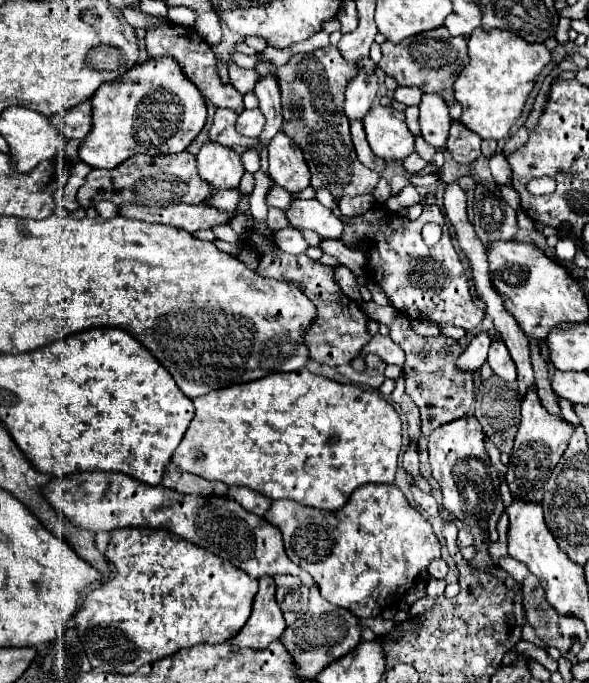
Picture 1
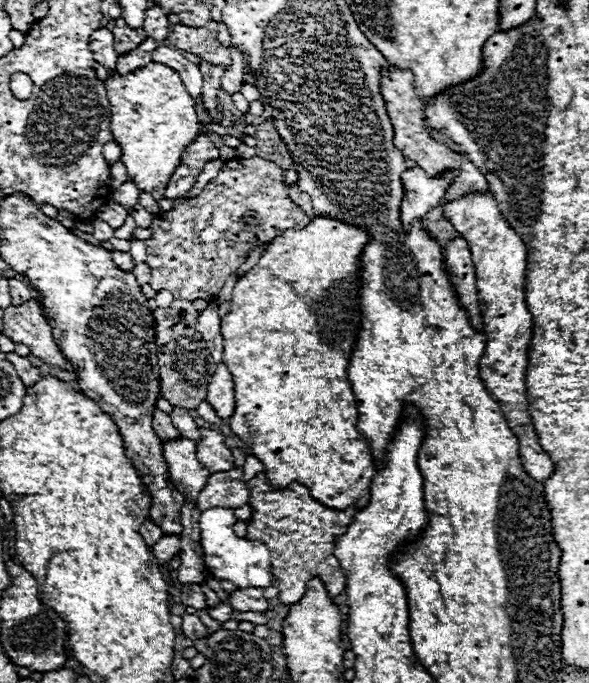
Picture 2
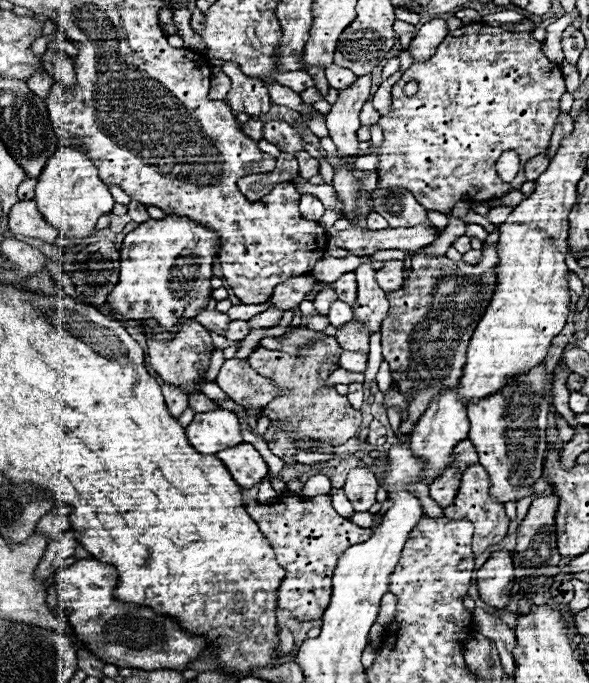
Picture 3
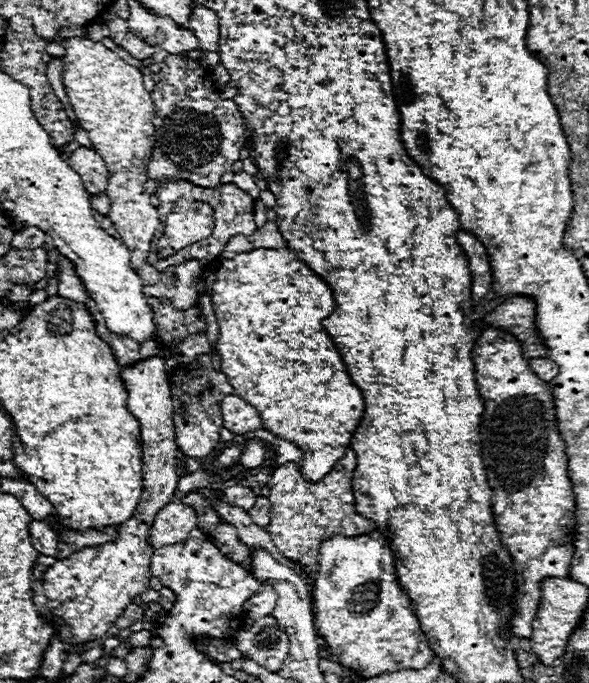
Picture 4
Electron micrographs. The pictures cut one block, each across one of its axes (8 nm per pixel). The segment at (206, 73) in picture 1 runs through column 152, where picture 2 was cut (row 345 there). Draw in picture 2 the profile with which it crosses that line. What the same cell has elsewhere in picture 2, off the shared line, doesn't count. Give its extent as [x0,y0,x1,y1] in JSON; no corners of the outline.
[2,300,74,372]

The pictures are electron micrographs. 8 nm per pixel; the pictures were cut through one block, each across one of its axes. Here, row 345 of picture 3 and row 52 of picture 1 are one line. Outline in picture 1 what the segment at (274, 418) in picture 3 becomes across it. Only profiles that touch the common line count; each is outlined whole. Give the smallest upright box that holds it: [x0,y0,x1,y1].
[258,46,380,196]

